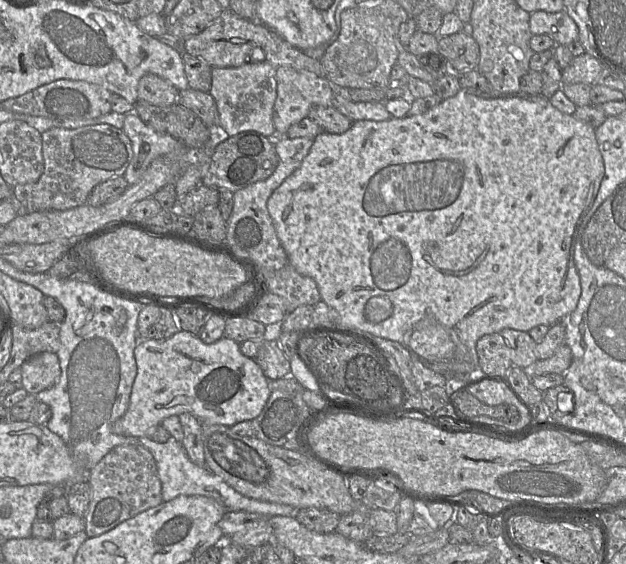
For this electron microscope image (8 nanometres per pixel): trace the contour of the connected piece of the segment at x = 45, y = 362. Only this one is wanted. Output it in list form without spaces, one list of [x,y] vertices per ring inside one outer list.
[[[37,353],[20,366],[21,385],[29,394],[37,394],[40,391],[54,386],[61,375],[61,367],[56,353]]]

